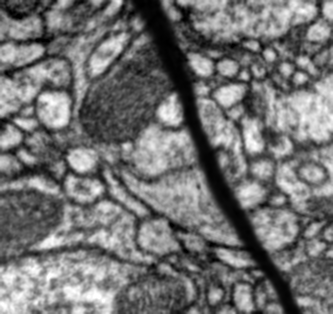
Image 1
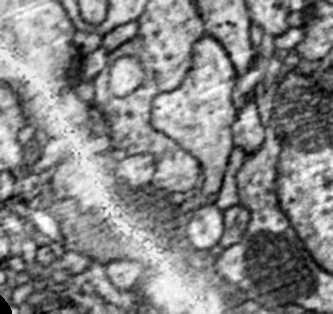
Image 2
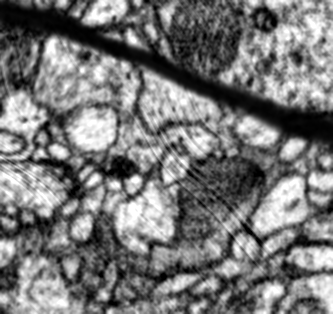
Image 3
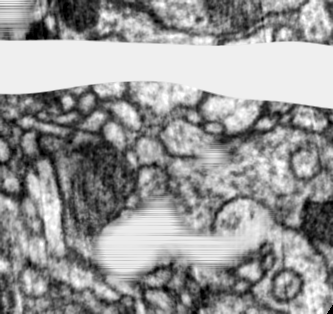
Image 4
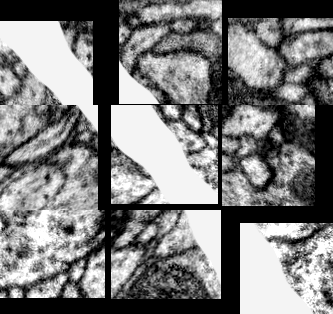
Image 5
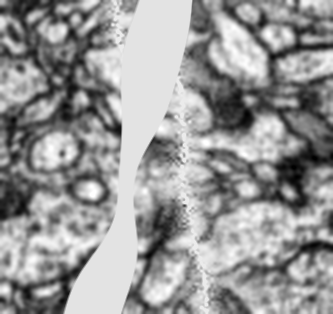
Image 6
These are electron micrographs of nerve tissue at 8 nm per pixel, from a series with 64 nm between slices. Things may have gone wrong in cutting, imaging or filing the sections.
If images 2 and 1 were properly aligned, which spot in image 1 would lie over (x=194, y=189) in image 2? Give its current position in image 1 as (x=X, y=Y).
(x=133, y=164)

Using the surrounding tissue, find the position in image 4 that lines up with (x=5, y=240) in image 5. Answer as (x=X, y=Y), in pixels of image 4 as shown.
(x=309, y=187)

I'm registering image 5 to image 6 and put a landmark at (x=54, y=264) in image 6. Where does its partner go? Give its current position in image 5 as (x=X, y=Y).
(x=46, y=273)

